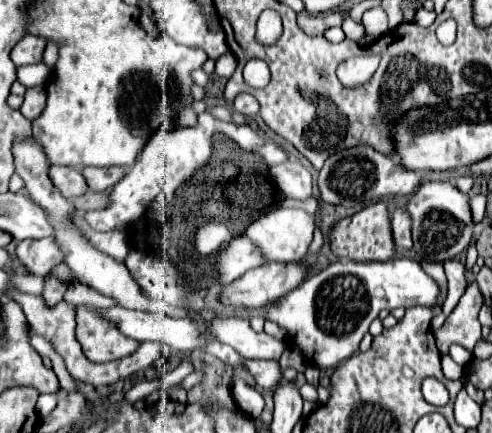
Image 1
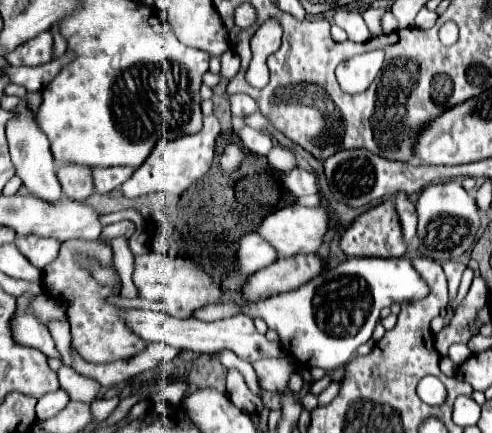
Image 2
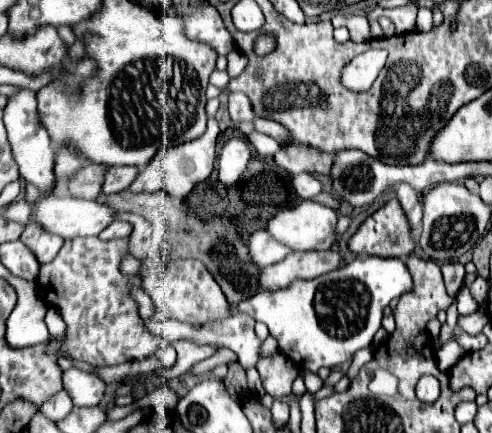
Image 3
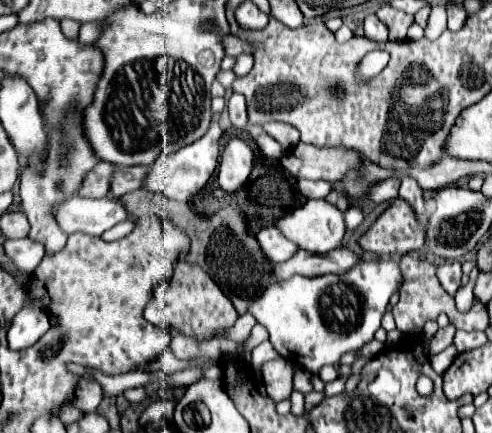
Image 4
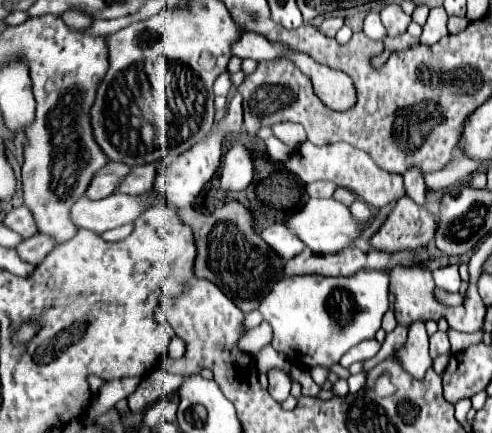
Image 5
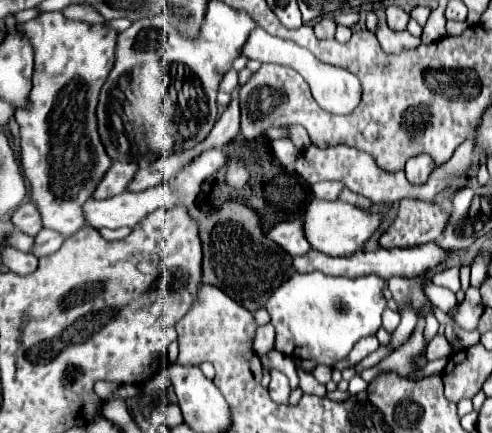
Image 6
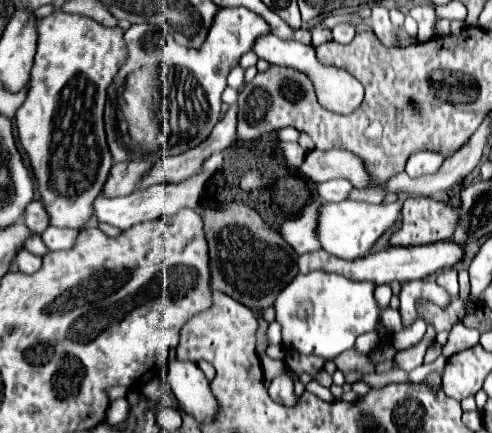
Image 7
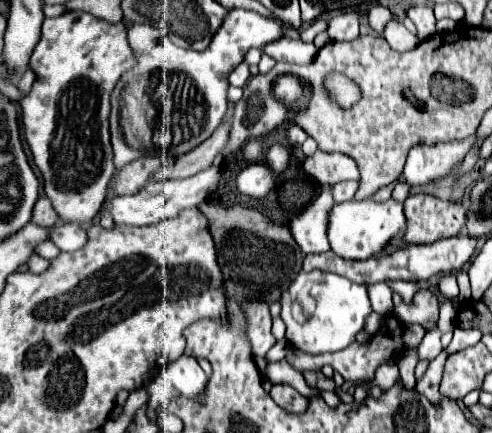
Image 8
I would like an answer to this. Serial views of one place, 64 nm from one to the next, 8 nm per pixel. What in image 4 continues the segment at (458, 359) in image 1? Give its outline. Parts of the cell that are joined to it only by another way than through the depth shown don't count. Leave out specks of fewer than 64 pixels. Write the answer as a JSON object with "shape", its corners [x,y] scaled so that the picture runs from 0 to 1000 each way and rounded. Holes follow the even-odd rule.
{"shape":[[[911,799],[907,808],[898,808],[894,818],[886,818],[886,822],[874,822],[874,841],[878,841],[878,850],[882,850],[882,859],[886,864],[902,864],[907,859],[907,850],[919,841],[919,831],[923,831],[923,822],[927,822],[931,813],[927,813],[927,804],[923,799]]]}

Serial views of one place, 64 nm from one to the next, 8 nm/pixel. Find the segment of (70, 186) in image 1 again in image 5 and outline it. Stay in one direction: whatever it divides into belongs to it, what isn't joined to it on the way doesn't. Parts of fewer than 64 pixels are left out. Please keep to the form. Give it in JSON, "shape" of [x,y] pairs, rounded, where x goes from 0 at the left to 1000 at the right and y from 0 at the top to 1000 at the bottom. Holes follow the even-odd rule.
{"shape":[[[220,374],[203,397],[199,406],[187,416],[187,430],[179,434],[175,453],[187,457],[187,462],[203,462],[203,457],[215,457],[224,448],[236,443],[240,425],[260,406],[264,397],[264,383],[256,379],[236,379],[236,374]]]}

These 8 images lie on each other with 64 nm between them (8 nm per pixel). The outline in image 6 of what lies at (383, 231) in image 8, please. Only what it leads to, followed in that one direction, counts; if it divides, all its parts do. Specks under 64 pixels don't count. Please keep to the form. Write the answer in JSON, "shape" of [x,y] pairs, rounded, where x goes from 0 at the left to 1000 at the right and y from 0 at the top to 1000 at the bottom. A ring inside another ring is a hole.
{"shape":[[[634,462],[618,490],[618,536],[638,577],[650,577],[667,591],[715,591],[728,577],[740,577],[740,559],[772,527],[780,494],[740,490],[695,462]]]}

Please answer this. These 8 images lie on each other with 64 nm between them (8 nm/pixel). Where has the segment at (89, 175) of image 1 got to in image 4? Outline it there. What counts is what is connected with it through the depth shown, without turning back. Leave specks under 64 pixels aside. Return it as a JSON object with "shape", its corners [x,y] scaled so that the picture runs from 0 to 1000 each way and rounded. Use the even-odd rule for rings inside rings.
{"shape":[[[264,383],[264,388],[244,388],[244,397],[228,411],[228,434],[224,434],[224,453],[252,453],[260,443],[285,439],[293,430],[293,411],[301,406],[297,388],[285,383]]]}

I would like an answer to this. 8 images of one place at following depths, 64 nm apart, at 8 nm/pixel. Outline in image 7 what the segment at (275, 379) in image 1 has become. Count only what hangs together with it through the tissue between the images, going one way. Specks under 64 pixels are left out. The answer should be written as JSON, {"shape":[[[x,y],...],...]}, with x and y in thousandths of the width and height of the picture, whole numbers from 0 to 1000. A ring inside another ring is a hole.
{"shape":[[[565,868],[561,882],[553,878],[545,905],[549,905],[549,919],[573,938],[593,942],[606,933],[606,915],[598,910],[598,891],[593,891],[593,878],[585,878],[585,868]]]}

